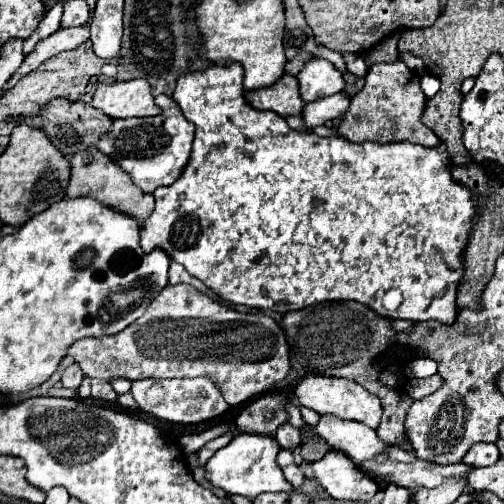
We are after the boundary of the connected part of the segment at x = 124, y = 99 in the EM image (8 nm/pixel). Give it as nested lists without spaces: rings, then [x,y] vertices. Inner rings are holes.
[[[146,80],[100,84],[92,106],[110,118],[144,118],[158,116],[162,112],[154,104],[154,96]]]

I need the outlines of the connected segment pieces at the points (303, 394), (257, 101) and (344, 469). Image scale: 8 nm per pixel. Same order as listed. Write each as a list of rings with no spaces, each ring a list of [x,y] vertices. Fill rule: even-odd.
[[[307,374],[303,378],[300,378],[300,382],[296,384],[294,396],[298,398],[298,402],[302,406],[312,408],[320,416],[330,414],[330,416],[336,416],[340,420],[354,420],[354,422],[368,424],[370,428],[378,428],[380,418],[382,418],[382,406],[380,406],[378,396],[370,394],[358,382],[348,380],[348,378],[332,378],[332,376]]]
[[[290,74],[280,76],[276,84],[268,88],[246,90],[244,96],[256,110],[272,110],[284,118],[300,114],[300,110],[304,108],[304,102],[298,92],[298,80]]]
[[[330,450],[318,462],[312,462],[312,470],[316,480],[324,486],[324,490],[336,500],[370,500],[380,486],[376,480],[362,472],[358,464],[354,464],[344,452]]]

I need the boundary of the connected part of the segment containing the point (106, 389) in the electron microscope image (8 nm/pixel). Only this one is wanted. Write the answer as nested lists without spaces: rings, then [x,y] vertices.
[[[92,380],[92,398],[96,398],[96,400],[106,400],[106,402],[116,402],[116,400],[118,400],[118,394],[116,394],[114,388],[110,386],[110,382]]]

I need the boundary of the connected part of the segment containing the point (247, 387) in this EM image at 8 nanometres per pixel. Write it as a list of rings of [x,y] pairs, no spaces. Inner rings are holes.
[[[168,284],[160,294],[156,294],[146,312],[126,326],[116,336],[104,338],[84,338],[68,350],[70,356],[78,362],[82,372],[88,378],[126,378],[126,380],[144,380],[144,378],[196,378],[206,376],[216,382],[222,390],[224,400],[230,406],[242,404],[254,394],[264,394],[282,382],[290,370],[290,356],[288,356],[288,342],[286,336],[276,320],[258,312],[258,314],[244,314],[238,310],[220,304],[190,284]]]

